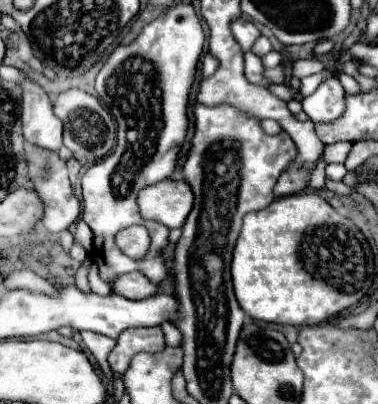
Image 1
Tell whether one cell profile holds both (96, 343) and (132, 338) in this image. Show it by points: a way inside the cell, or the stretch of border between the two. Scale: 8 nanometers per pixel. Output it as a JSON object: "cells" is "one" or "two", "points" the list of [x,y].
{"cells":"two","points":[[115,375],[115,373],[110,368],[108,356],[110,352],[114,349],[114,346],[116,346],[117,339]]}

